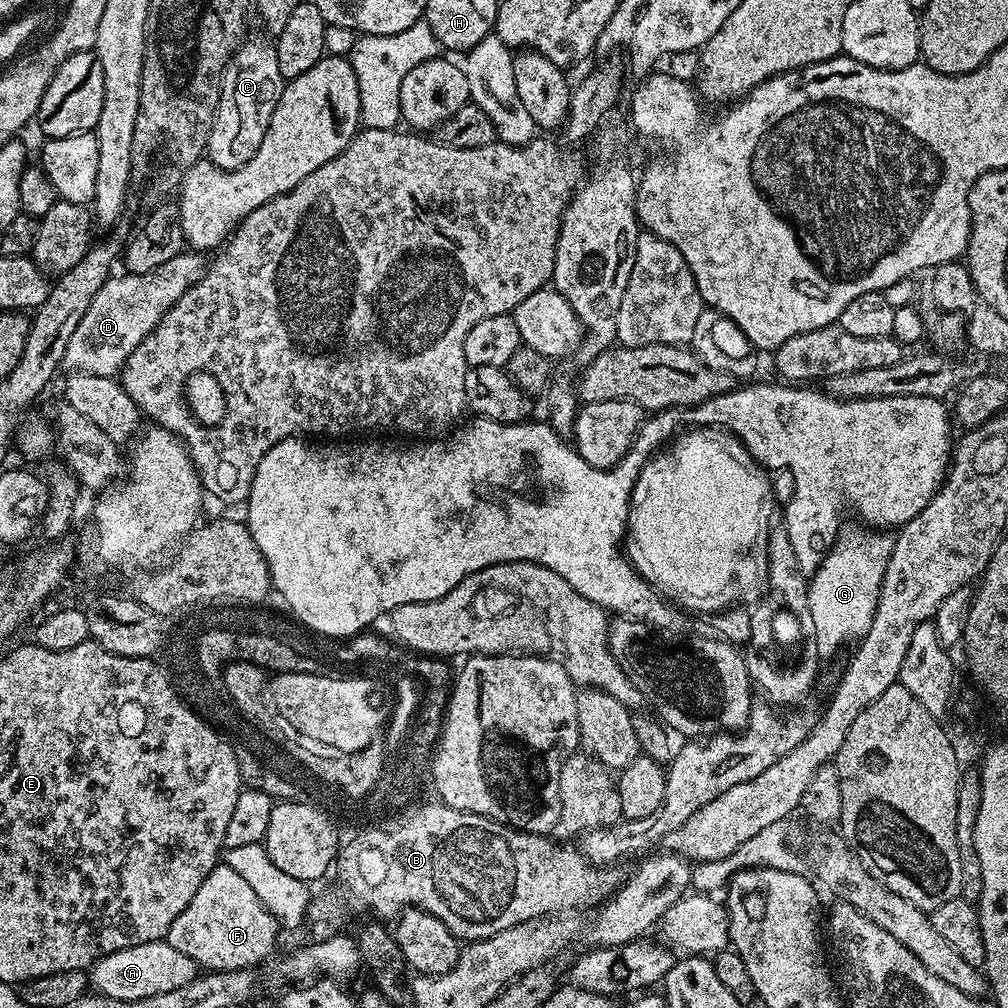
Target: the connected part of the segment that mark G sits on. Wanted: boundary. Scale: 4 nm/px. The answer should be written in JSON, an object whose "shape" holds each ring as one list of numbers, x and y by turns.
{"shape":[[859,527,839,529,832,547,824,555,824,561,808,580,808,605,810,618,814,622,812,637,816,643,817,657,820,658,834,655,843,644,851,645,863,636,874,618,882,578,890,562,893,537,884,530]]}

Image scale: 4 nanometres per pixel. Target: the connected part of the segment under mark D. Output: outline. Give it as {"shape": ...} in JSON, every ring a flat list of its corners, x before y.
{"shape":[[192,250,179,252,170,262,162,262,158,270,150,274,113,275,94,294,90,310,78,322,78,330,70,337,70,346,66,346,63,367,72,372,89,372,99,376,115,377,123,368,126,358,134,354,134,346,158,326,158,322,186,294,191,284,196,284,206,271,206,260,203,255]]}

